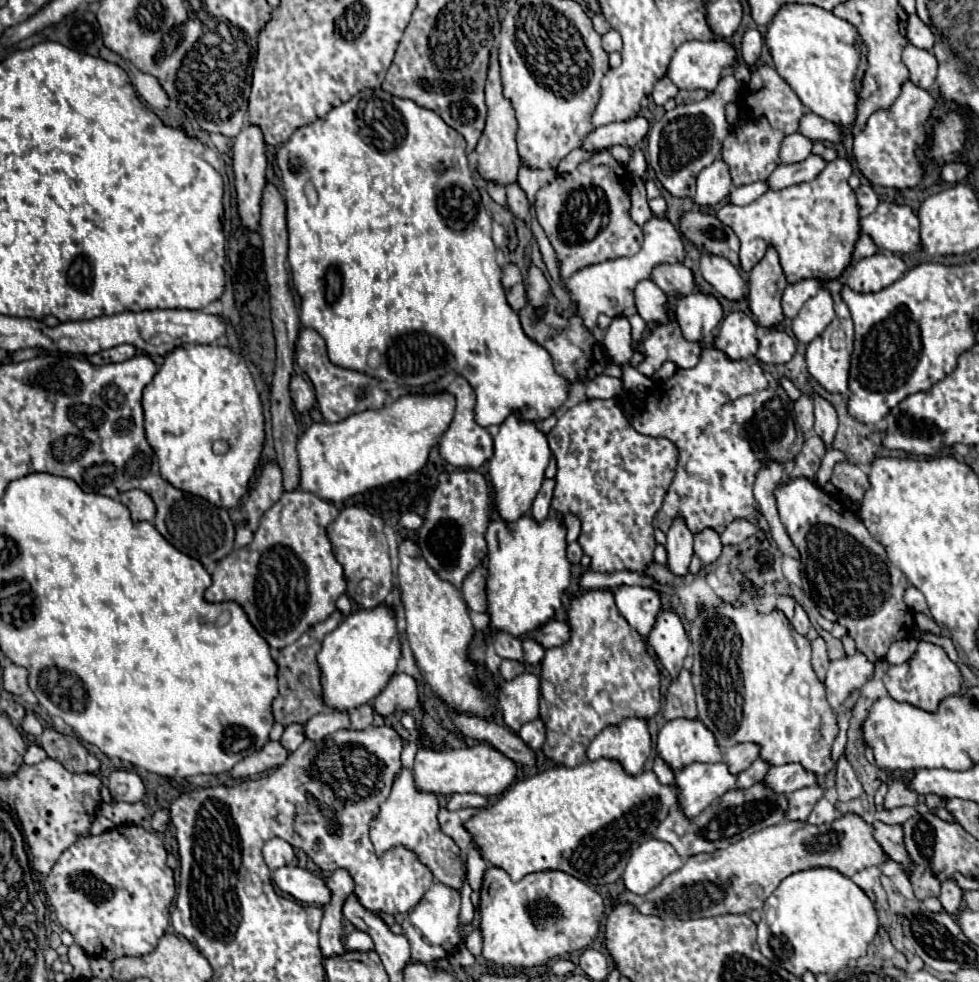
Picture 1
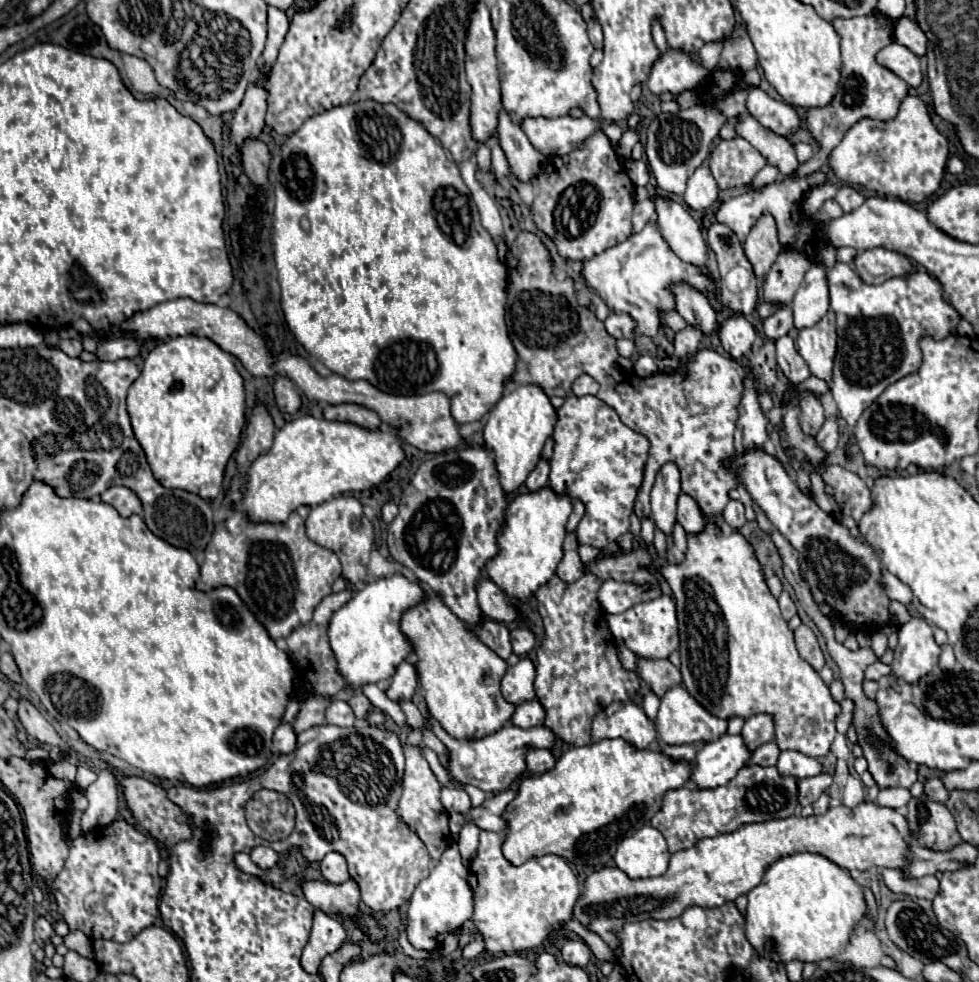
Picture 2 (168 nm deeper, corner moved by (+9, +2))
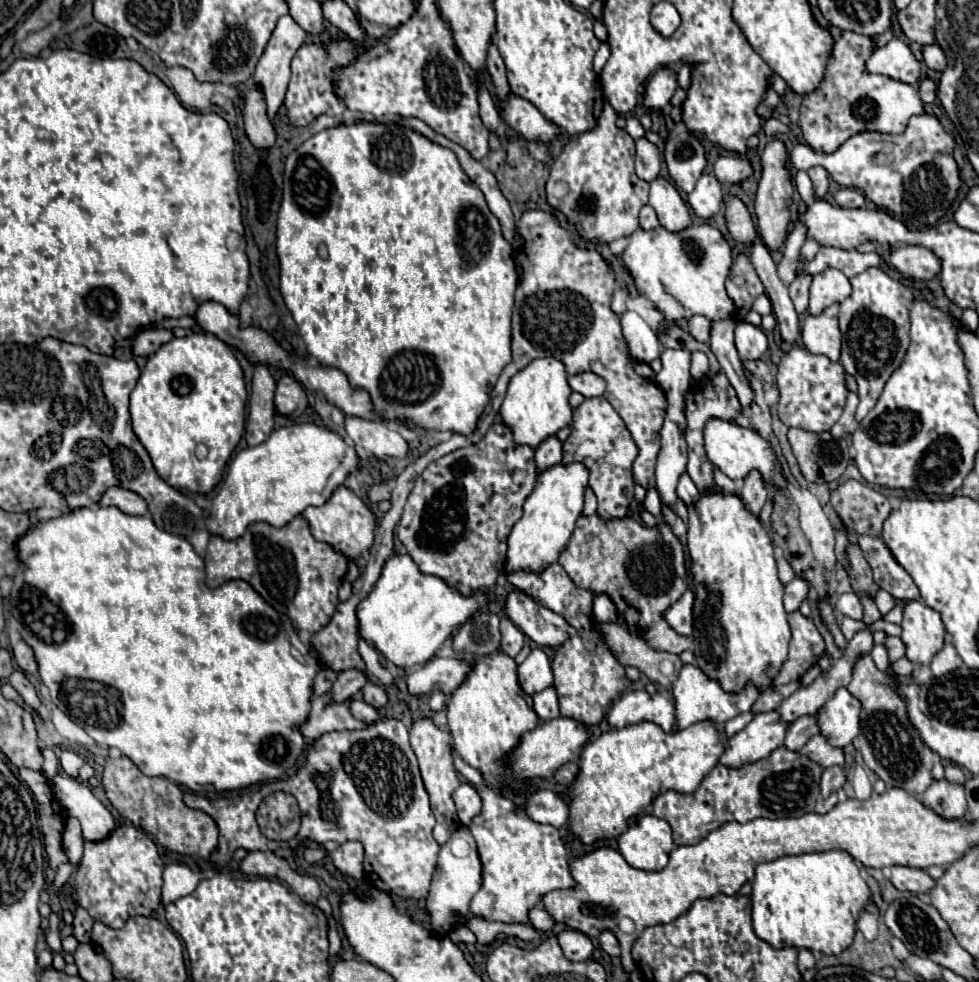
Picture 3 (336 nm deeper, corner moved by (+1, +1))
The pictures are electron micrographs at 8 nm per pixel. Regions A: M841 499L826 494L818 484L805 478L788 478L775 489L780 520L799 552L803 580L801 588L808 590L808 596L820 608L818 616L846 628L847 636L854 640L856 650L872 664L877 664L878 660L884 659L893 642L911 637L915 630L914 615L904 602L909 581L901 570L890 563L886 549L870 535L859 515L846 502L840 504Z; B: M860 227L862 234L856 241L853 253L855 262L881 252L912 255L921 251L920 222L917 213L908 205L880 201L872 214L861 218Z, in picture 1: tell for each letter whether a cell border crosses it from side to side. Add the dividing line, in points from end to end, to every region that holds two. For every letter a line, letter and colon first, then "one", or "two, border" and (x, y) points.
A: one
B: two, border (862, 234), (867, 234), (882, 251)

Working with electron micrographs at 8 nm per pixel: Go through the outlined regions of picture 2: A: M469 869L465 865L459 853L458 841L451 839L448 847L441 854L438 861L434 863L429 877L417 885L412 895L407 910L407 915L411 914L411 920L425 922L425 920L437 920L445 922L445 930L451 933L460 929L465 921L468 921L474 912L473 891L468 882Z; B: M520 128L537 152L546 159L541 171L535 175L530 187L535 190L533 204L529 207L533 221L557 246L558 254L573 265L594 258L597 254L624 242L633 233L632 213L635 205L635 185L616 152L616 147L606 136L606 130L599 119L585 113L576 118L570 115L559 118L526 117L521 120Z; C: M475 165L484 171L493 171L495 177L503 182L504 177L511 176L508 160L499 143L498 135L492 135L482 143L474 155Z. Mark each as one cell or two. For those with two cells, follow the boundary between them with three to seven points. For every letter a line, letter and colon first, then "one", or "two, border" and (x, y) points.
A: one
B: two, border (603, 128), (598, 128), (594, 131), (581, 147), (571, 149), (564, 154), (546, 157)
C: two, border (486, 143), (491, 155), (489, 169)

